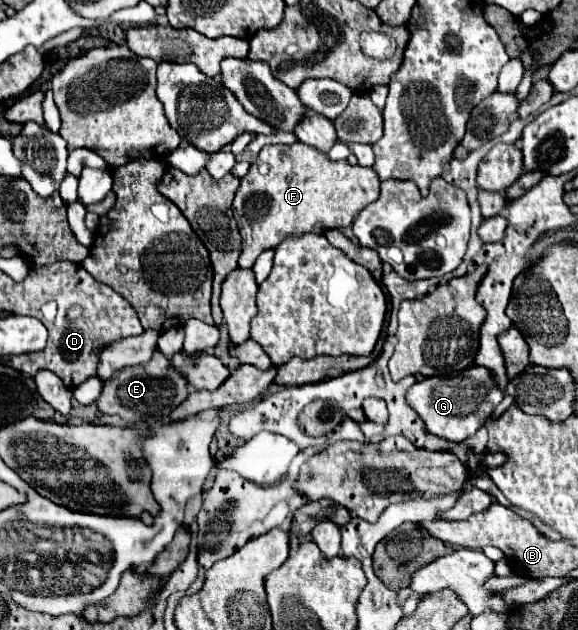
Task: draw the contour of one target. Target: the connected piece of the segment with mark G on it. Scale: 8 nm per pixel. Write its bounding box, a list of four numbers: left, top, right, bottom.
[407,366,503,442]

